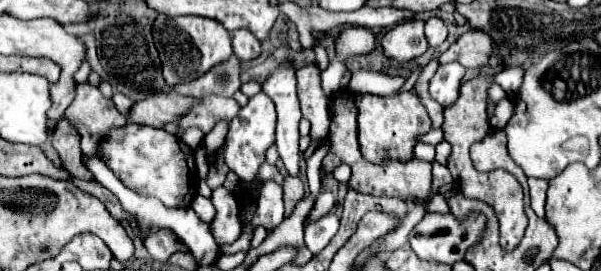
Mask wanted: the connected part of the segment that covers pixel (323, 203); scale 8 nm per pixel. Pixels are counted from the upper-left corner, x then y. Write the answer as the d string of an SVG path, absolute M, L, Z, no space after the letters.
M320 192L320 196L316 198L316 204L314 204L314 208L310 210L310 214L306 216L306 224L310 224L310 222L314 222L314 220L318 220L318 218L322 218L324 214L328 214L330 210L334 208L334 196L330 194L330 192Z

